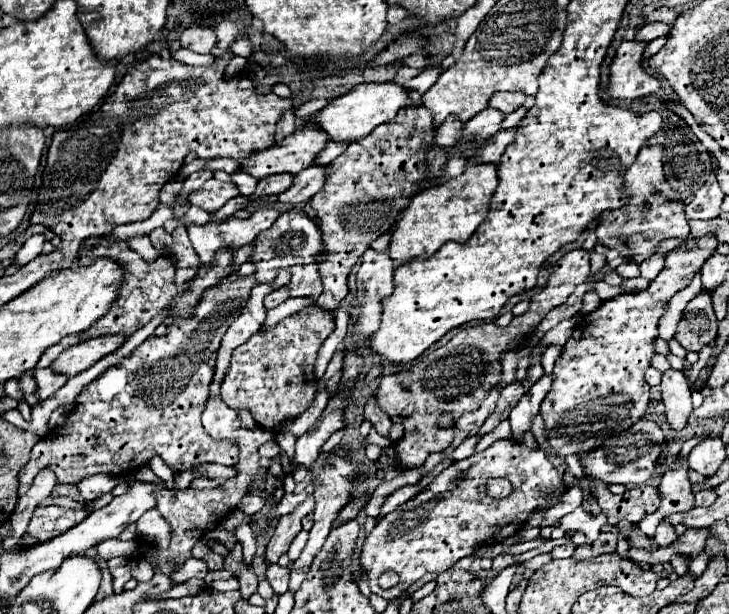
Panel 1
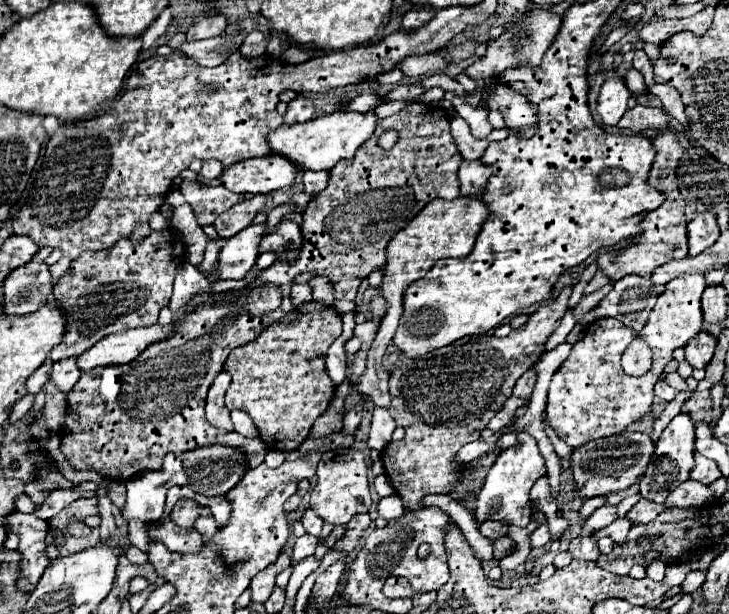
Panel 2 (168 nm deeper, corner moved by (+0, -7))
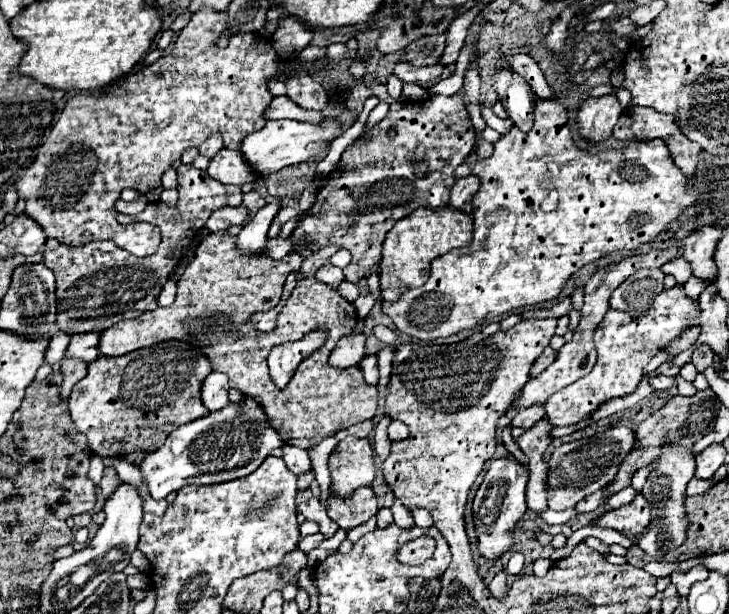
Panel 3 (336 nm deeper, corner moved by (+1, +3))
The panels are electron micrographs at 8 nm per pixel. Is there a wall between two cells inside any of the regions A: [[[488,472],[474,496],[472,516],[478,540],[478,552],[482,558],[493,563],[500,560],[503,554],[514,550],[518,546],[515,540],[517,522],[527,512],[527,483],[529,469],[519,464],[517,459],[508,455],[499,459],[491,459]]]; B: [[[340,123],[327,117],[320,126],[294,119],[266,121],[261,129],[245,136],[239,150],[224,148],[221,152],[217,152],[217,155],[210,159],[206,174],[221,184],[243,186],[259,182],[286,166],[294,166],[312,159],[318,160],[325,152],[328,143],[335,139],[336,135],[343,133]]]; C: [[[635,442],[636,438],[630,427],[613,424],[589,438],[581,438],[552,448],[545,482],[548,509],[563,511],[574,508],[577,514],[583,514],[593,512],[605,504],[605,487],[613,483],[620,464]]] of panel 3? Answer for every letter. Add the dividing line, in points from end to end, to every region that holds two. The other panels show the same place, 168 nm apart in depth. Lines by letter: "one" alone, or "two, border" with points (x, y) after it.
A: one
B: two, border (239, 150), (249, 167), (260, 179)
C: two, border (604, 487), (585, 495), (573, 507)

